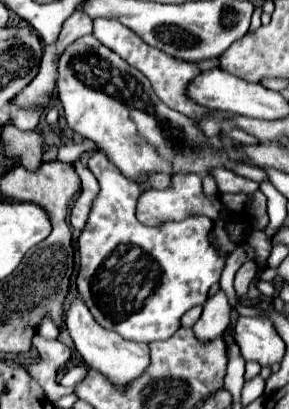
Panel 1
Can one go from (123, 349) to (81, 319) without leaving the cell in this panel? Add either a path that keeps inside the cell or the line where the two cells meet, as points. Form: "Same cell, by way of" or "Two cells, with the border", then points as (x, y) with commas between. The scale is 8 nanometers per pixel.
Same cell, by way of (105, 340)

